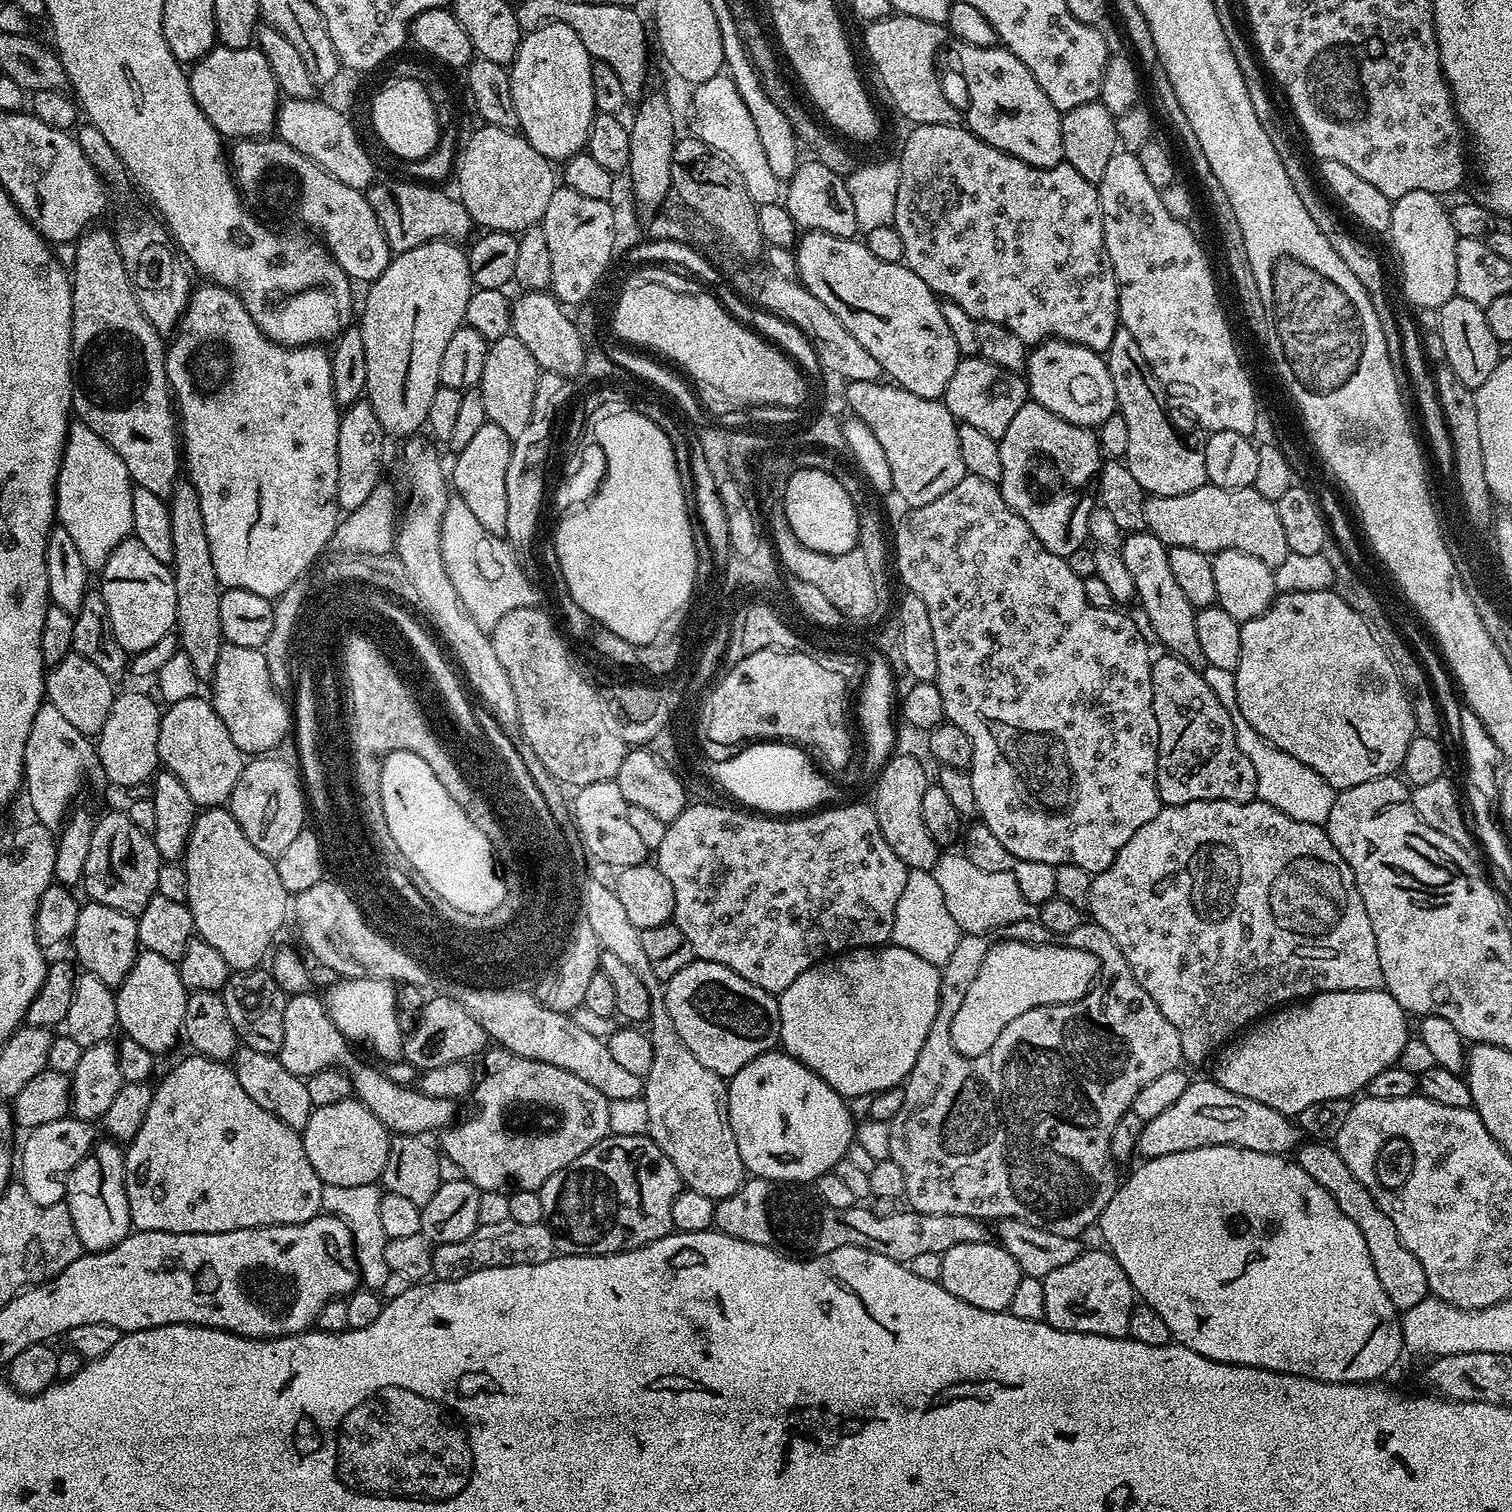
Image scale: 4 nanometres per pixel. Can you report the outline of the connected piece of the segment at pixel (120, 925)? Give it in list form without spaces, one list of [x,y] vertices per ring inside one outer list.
[[[91,902],[81,907],[78,922],[70,937],[70,945],[76,951],[75,959],[78,964],[80,959],[79,967],[94,974],[94,978],[102,978],[102,982],[106,982],[106,986],[113,990],[119,988],[126,974],[130,974],[138,955],[139,942],[135,916]]]

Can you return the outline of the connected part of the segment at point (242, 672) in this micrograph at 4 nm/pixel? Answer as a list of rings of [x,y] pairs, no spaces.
[[[225,643],[221,647],[220,653],[218,654],[218,662],[214,666],[214,674],[210,681],[210,687],[212,687],[212,693],[210,693],[210,699],[214,710],[218,714],[218,718],[222,718],[222,722],[226,722],[226,730],[230,730],[230,738],[234,738],[234,746],[238,746],[240,751],[245,754],[268,754],[271,748],[276,748],[284,740],[284,735],[289,735],[290,729],[294,724],[294,716],[290,711],[290,704],[283,700],[281,689],[276,688],[272,685],[272,679],[270,678],[270,670],[266,666],[266,658],[264,657],[263,651],[259,648],[247,648],[246,646],[234,646],[233,644]]]

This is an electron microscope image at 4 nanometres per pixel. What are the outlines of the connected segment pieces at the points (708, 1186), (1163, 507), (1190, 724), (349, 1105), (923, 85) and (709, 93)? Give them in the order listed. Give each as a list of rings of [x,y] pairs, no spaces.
[[[596,888],[589,891],[584,899],[587,921],[594,929],[594,935],[598,938],[601,949],[604,952],[614,954],[634,974],[638,974],[640,979],[646,985],[646,991],[650,994],[650,1014],[646,1021],[647,1034],[652,1040],[652,1049],[654,1050],[654,1062],[650,1066],[647,1077],[644,1082],[644,1091],[642,1099],[646,1102],[646,1111],[649,1114],[650,1122],[646,1135],[655,1142],[674,1162],[674,1170],[678,1170],[681,1185],[689,1192],[706,1194],[714,1202],[730,1198],[744,1185],[746,1179],[746,1169],[742,1162],[742,1154],[738,1154],[738,1142],[734,1130],[730,1126],[730,1114],[728,1113],[728,1085],[725,1077],[714,1074],[682,1042],[678,1030],[674,1030],[674,1018],[670,1018],[670,1010],[664,1001],[665,981],[659,980],[650,970],[650,961],[647,960],[644,948],[642,947],[642,934],[640,928],[630,922],[630,917],[626,915],[626,909],[622,902],[618,902],[615,891]]]
[[[1207,483],[1190,490],[1190,494],[1148,496],[1144,508],[1145,529],[1169,548],[1190,546],[1190,550],[1209,554],[1238,550],[1266,562],[1273,570],[1288,557],[1286,534],[1275,503],[1262,498],[1256,488],[1226,490]]]
[[[1163,655],[1152,662],[1152,705],[1154,718],[1158,718],[1156,785],[1161,805],[1199,800],[1248,804],[1257,799],[1254,766],[1238,746],[1230,714],[1197,669],[1182,658]]]
[[[355,1097],[334,1102],[333,1105],[313,1109],[306,1126],[301,1129],[303,1145],[306,1146],[306,1156],[310,1159],[314,1172],[324,1184],[336,1186],[362,1186],[377,1183],[386,1166],[389,1153],[391,1133],[385,1125],[367,1110],[366,1106]]]
[[[891,14],[869,23],[864,29],[864,48],[893,106],[909,120],[909,125],[946,126],[961,123],[961,109],[959,112],[948,101],[940,85],[940,76],[936,73],[936,55],[944,44],[945,25],[913,16]]]
[[[721,74],[710,78],[706,82],[695,85],[692,92],[692,128],[691,135],[697,136],[714,152],[720,153],[724,159],[731,162],[734,170],[742,174],[742,182],[746,182],[746,190],[750,198],[756,203],[775,204],[778,200],[778,181],[770,166],[764,161],[762,141],[758,136],[758,129],[754,124],[750,111],[739,97],[738,87],[731,77]]]

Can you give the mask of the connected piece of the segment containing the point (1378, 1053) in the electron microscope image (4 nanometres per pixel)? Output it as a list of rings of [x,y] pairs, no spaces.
[[[1377,990],[1375,992],[1318,992],[1315,996],[1307,997],[1303,1002],[1293,1002],[1273,1011],[1263,1017],[1255,1026],[1249,1027],[1235,1042],[1225,1044],[1223,1048],[1219,1049],[1218,1055],[1215,1057],[1215,1060],[1217,1059],[1216,1065],[1213,1066],[1210,1076],[1218,1086],[1230,1090],[1230,1094],[1238,1094],[1242,1098],[1262,1102],[1262,1106],[1270,1106],[1282,1114],[1296,1118],[1299,1117],[1302,1110],[1306,1110],[1306,1106],[1310,1106],[1310,1102],[1326,1102],[1326,1098],[1347,1100],[1363,1093],[1374,1078],[1374,1074],[1382,1074],[1382,1070],[1393,1067],[1399,1061],[1396,1059],[1403,1054],[1404,1047],[1408,1044],[1407,1019],[1409,1020],[1409,1017],[1406,1015],[1404,1008],[1398,1006],[1398,1002],[1394,1002],[1394,998],[1387,990]]]

